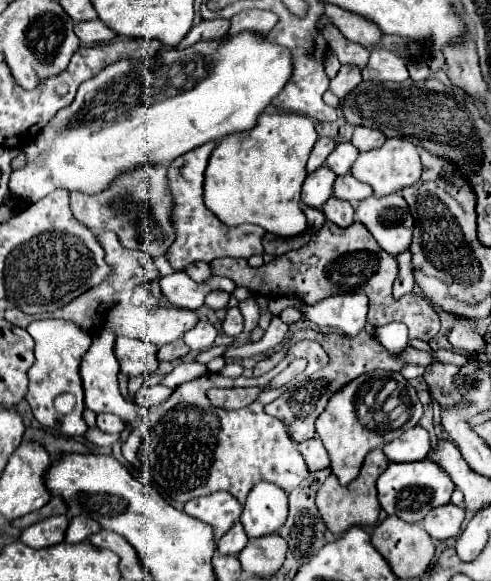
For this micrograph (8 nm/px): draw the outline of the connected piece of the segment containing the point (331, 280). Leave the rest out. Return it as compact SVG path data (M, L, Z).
M325 220L323 228L299 250L287 252L261 268L251 268L243 258L217 258L211 262L215 276L227 276L237 286L251 290L251 294L263 294L267 298L279 298L285 294L301 294L309 304L321 302L333 294L361 292L369 298L367 322L371 326L385 326L389 322L403 322L409 328L409 338L429 342L439 332L439 316L427 298L410 294L395 300L391 296L393 280L397 278L397 260L383 252L375 238L361 222L353 222L349 228L339 228Z

